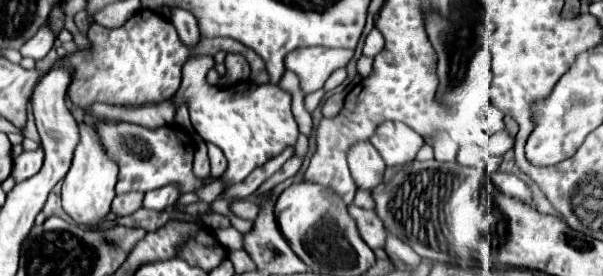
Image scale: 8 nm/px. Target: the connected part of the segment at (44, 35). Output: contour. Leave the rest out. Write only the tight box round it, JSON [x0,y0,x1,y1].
[20,20,56,60]

